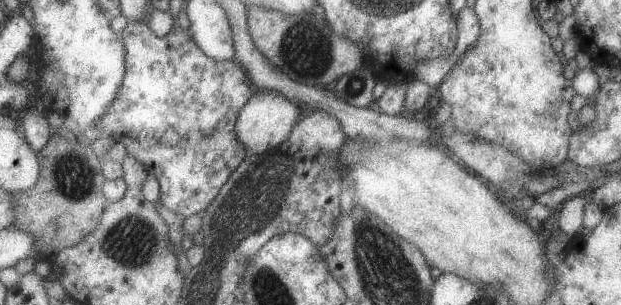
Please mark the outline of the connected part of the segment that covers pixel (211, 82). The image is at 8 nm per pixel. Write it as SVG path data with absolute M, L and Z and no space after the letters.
M128 20L121 32L127 48L127 73L119 97L96 124L96 134L121 143L126 154L154 173L161 184L161 202L183 218L202 215L214 202L234 170L250 154L237 133L240 111L254 96L251 77L236 60L217 61L208 56L190 31L175 27L170 34L158 36L148 21Z

